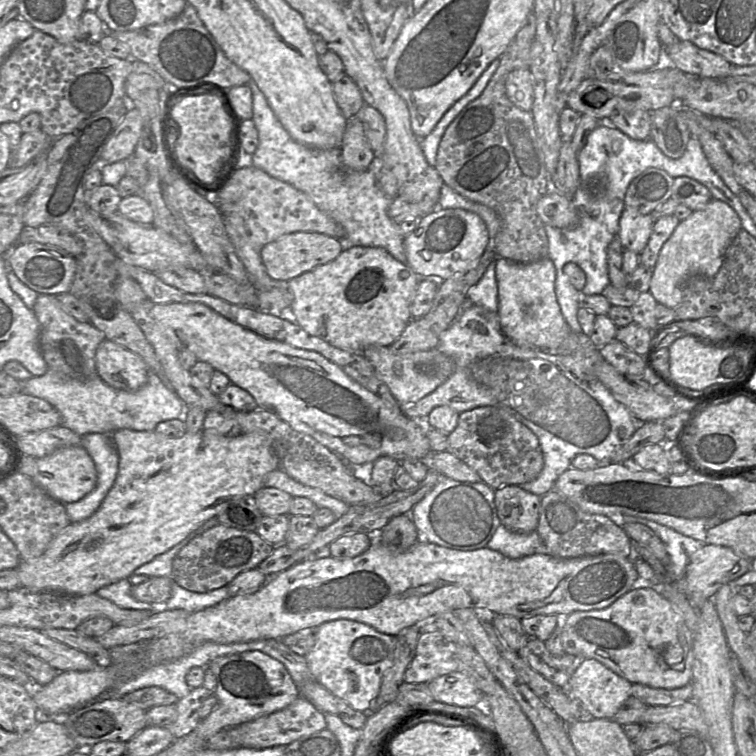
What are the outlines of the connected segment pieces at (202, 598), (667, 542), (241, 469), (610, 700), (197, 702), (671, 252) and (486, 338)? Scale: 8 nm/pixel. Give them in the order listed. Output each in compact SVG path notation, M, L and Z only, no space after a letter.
M173 581L171 596L161 608L166 610L185 610L191 614L207 607L215 606L228 597L229 590L227 585L209 592L196 593L182 588Z
M636 516L616 518L616 524L621 527L627 523L643 524L662 540L669 555L669 563L666 565L666 578L669 581L677 582L683 578L691 556L705 545L702 541L685 536L655 521Z
M121 429L113 432L111 437L119 456L113 486L92 516L70 523L54 537L41 556L21 560L16 568L20 589L88 595L129 578L136 568L170 550L204 522L216 517L223 503L236 497L253 496L263 487L264 476L279 468L272 440L261 432L230 438L202 429L195 434L186 432L180 438L166 438L155 431Z
M586 658L572 674L566 690L570 697L575 699L591 717L613 719L624 702L632 696L632 683L607 668L601 662Z
M200 686L191 691L185 697L178 699L175 703L177 715L175 720L170 724L169 730L173 737L178 739L192 732L201 721L199 709L203 702L214 694L213 691Z
M712 199L703 209L693 211L686 220L680 221L662 246L653 269L649 292L655 300L675 309L682 300L682 283L685 279L694 275L716 275L727 248L741 229L738 214L719 199Z
M476 322L473 329L464 329L464 332L451 334L450 330L446 329L439 335L439 342L437 349L450 357L455 364L455 369L452 375L440 386L438 386L433 392L421 398L419 401L412 404L400 405L402 412L409 418L413 420L424 421L429 413L437 406L449 406L455 410L458 414L472 410L477 407L482 406L494 406L505 409L511 413L516 419L527 426L538 438L540 448L543 453L544 466L540 474L532 481L520 485L524 490L533 493L539 497L545 493L551 491L554 488L555 482L558 477L571 467L573 459L579 454L589 454L593 456L600 464L613 463L611 462L612 453L619 449L628 439L634 434L637 429L637 422L632 416L627 407L618 402L612 395L612 393L593 375L587 373L583 358L573 358L570 355L552 355L547 351L537 350L537 349L521 349L512 343L510 343L506 337L503 335L499 327L490 326L486 329L485 333L481 333L478 329L479 327L484 327L484 325Z

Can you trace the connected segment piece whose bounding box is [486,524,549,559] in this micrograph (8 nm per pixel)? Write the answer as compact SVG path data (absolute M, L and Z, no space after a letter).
M502 524L498 526L486 547L511 559L533 554L549 554L546 545L536 531L529 533L512 532Z

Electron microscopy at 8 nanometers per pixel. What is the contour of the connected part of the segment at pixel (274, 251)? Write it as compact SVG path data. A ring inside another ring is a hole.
M316 232L286 234L261 247L260 256L268 275L277 283L286 283L314 268L335 260L345 249L342 241Z

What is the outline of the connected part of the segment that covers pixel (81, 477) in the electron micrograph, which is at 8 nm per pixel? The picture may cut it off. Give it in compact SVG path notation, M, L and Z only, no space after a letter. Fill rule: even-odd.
M82 446L58 449L36 460L36 473L32 478L50 497L62 504L77 502L91 493L97 484L95 464Z

